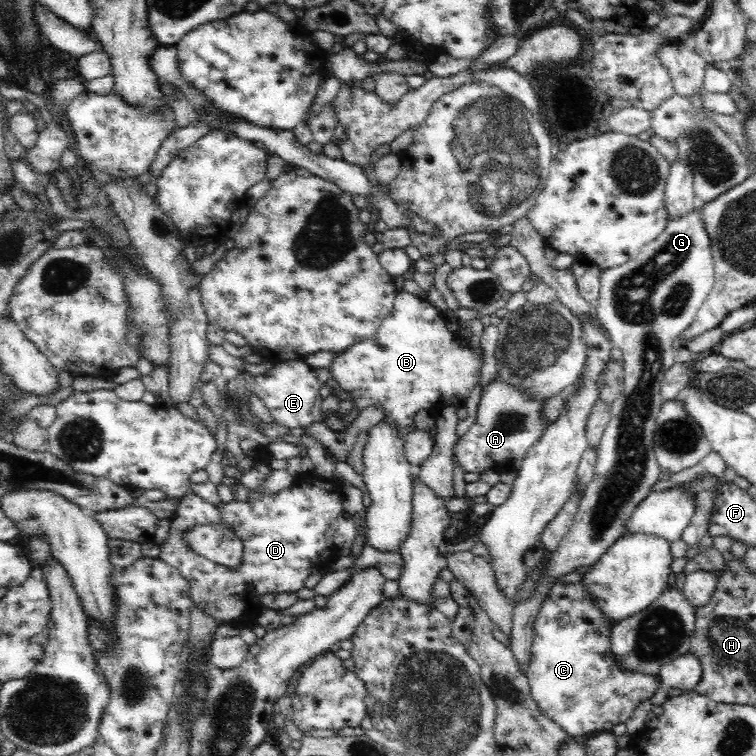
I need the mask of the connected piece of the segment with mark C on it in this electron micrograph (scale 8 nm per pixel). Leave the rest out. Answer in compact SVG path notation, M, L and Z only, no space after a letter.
M556 583L546 600L543 600L534 623L534 638L531 646L530 664L525 675L530 683L530 693L540 711L548 716L571 738L585 738L594 734L612 732L613 727L625 723L632 712L650 699L660 686L658 675L645 675L622 667L610 651L612 621L586 593L584 583Z

